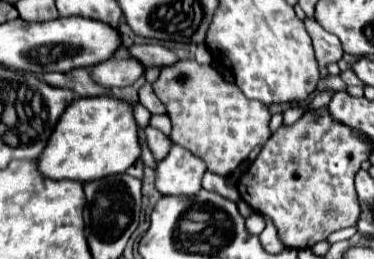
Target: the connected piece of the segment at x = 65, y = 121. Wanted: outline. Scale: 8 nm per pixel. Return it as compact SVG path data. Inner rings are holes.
M95 96L75 98L65 108L43 154L37 158L37 168L45 178L51 180L77 180L85 184L113 174L123 174L137 160L137 122L131 106L111 96Z

